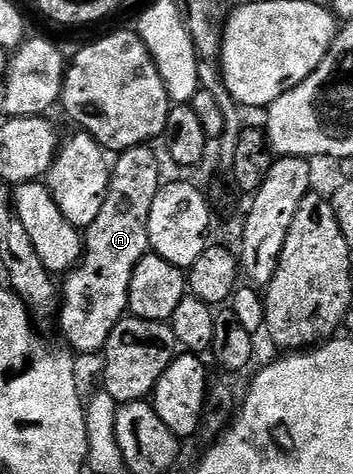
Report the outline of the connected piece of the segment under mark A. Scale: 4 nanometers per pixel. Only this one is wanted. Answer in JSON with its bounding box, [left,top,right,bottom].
[58,145,161,352]

